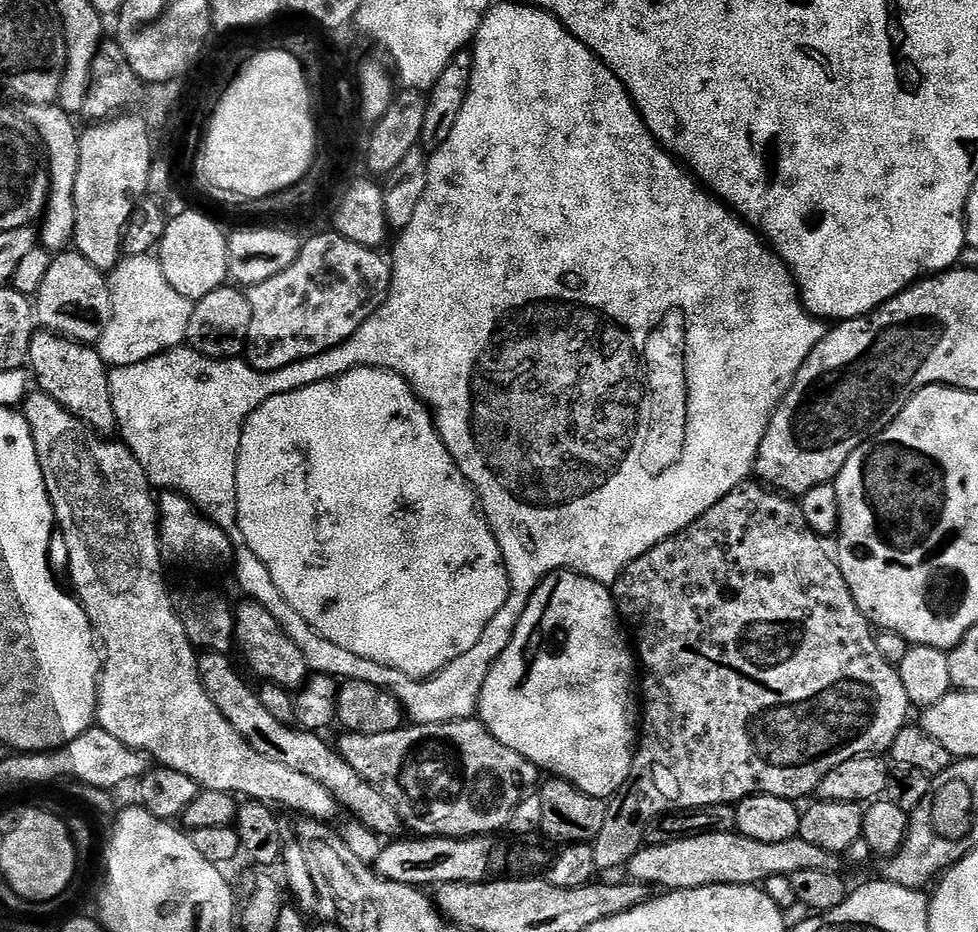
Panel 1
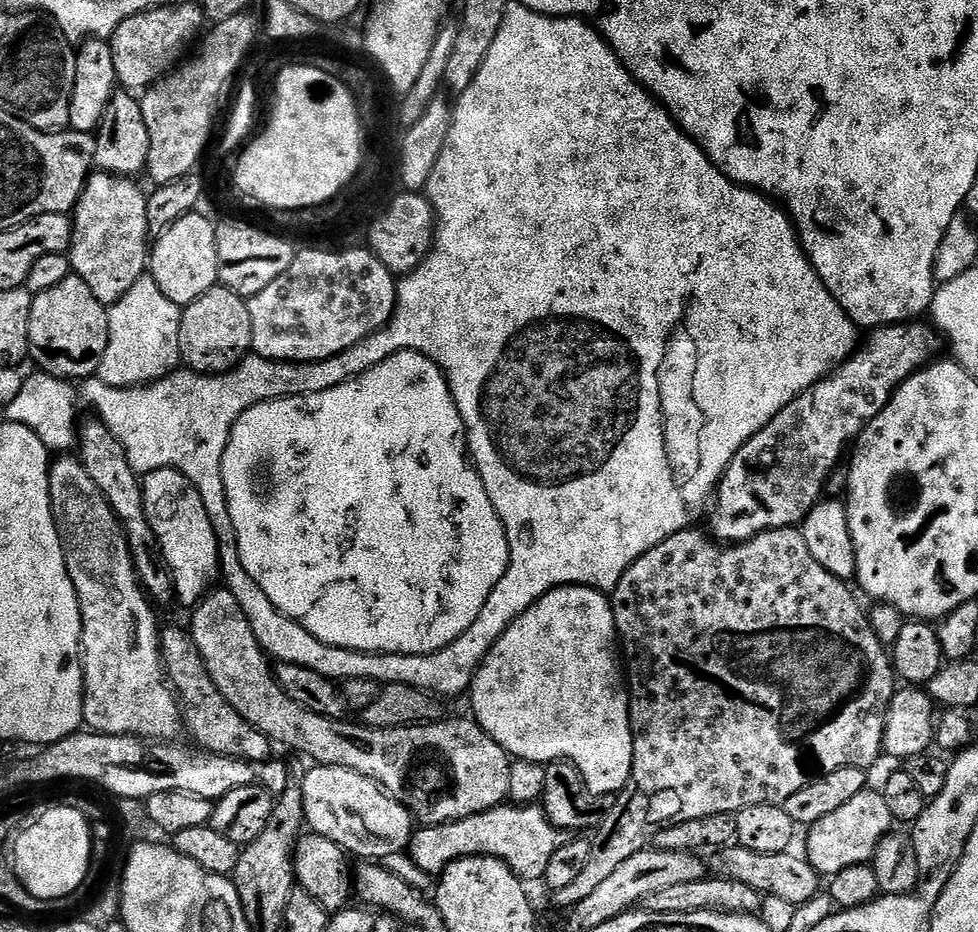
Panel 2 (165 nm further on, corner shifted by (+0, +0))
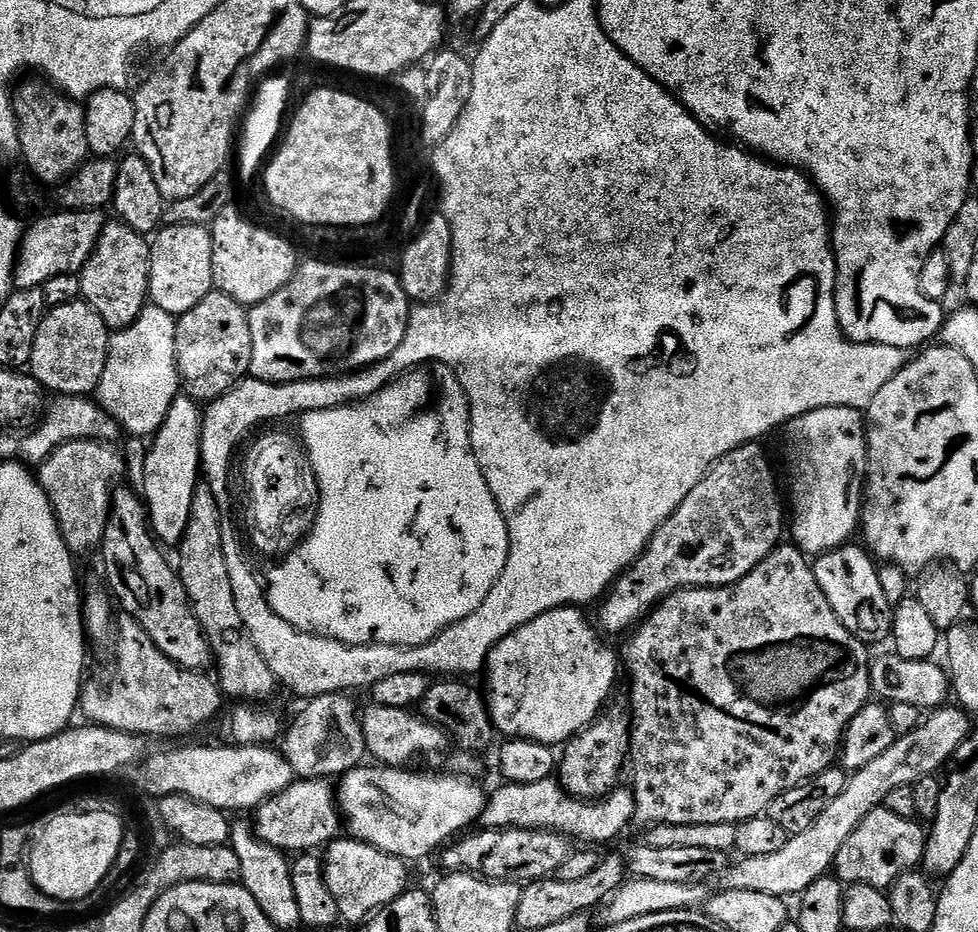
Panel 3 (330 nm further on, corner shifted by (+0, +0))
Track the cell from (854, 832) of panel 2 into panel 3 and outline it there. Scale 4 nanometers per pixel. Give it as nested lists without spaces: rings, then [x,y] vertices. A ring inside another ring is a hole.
[[[883,806],[874,809],[846,838],[834,865],[834,875],[845,885],[865,884],[878,889],[891,889],[893,882],[907,872],[913,871],[923,861],[926,832],[916,820],[898,818]]]

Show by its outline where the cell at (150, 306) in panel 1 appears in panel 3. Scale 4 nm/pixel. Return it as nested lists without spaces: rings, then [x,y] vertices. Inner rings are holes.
[[[149,303],[130,326],[108,337],[106,370],[98,382],[94,399],[116,419],[125,433],[155,437],[168,416],[170,406],[181,395],[180,371],[176,365],[177,317]]]

